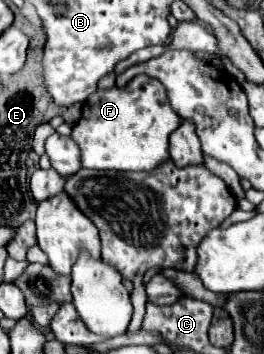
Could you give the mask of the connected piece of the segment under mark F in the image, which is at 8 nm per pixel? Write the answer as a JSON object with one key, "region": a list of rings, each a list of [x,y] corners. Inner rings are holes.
{"region":[[[136,76],[124,88],[96,90],[82,106],[82,118],[72,126],[72,138],[80,146],[82,166],[94,170],[142,170],[150,172],[168,158],[168,136],[178,128],[180,116],[168,104],[164,86],[150,76]]]}

